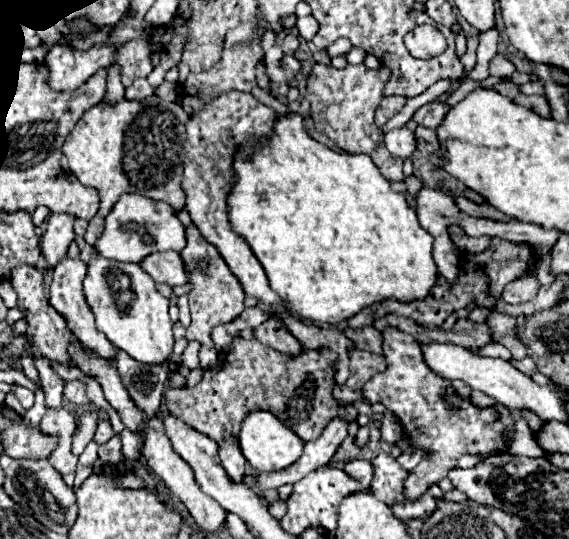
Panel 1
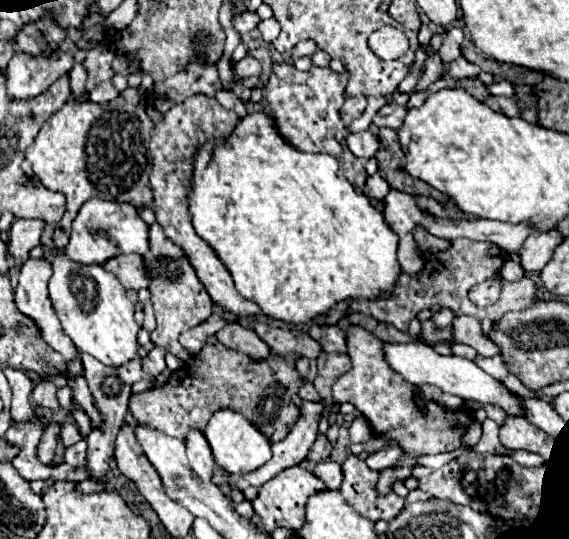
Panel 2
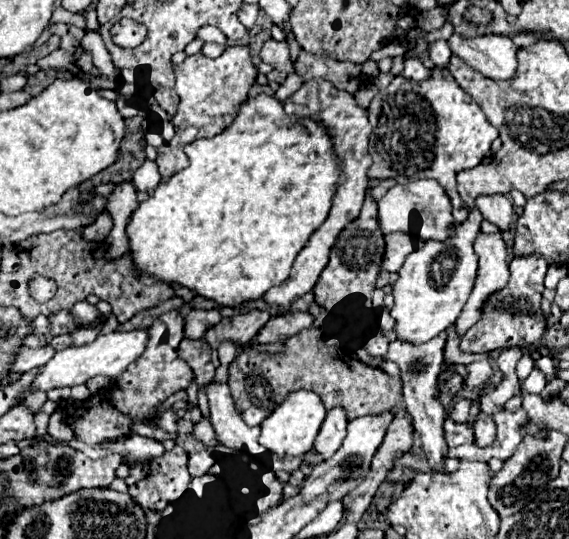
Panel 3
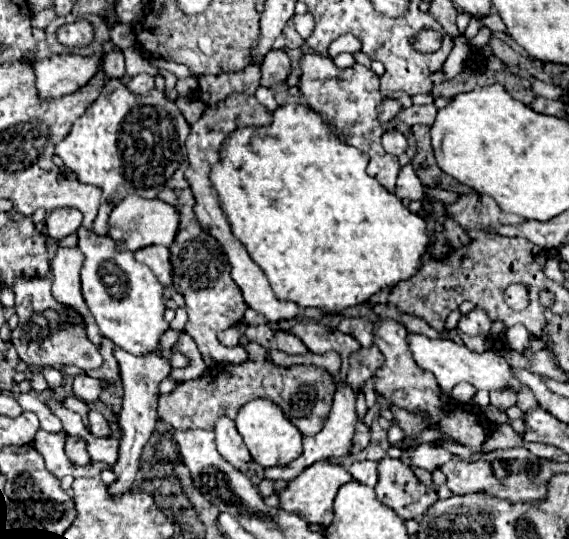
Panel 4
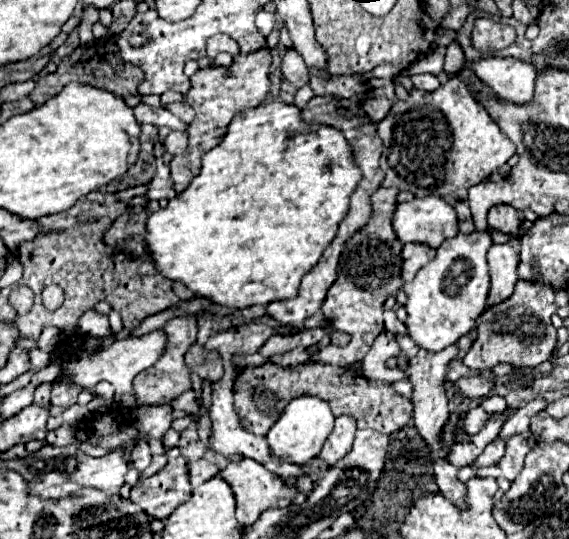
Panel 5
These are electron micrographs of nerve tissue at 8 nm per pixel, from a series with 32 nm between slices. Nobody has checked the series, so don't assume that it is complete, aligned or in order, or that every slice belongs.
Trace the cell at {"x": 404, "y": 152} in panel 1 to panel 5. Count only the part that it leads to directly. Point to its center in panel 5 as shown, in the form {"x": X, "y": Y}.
{"x": 176, "y": 142}

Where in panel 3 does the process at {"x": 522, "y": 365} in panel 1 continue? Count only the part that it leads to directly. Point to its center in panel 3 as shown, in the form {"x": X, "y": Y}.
{"x": 24, "y": 359}

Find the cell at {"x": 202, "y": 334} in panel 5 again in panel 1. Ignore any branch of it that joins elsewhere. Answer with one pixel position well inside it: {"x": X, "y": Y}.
{"x": 368, "y": 339}

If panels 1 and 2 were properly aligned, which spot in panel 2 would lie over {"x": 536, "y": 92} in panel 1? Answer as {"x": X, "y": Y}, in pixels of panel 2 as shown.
{"x": 500, "y": 92}

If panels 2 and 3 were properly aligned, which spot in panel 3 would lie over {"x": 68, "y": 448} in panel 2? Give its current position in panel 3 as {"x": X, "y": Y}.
{"x": 462, "y": 427}

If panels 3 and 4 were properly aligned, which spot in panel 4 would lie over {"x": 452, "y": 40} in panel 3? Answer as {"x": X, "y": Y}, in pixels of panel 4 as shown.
{"x": 102, "y": 56}

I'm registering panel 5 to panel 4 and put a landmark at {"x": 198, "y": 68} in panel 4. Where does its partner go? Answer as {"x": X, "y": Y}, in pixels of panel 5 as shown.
{"x": 370, "y": 68}

